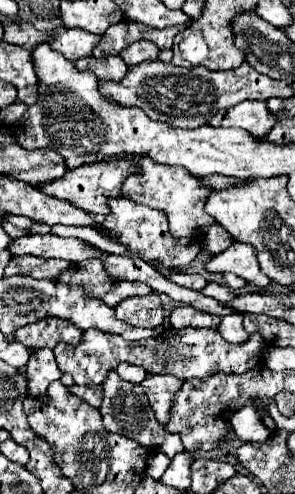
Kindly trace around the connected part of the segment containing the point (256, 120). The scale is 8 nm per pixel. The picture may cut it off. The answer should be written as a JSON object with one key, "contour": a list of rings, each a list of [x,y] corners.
{"contour":[[[242,101],[230,109],[218,111],[214,117],[208,119],[208,125],[212,127],[240,127],[256,139],[270,133],[274,123],[276,121],[274,117],[270,117],[264,101]]]}

